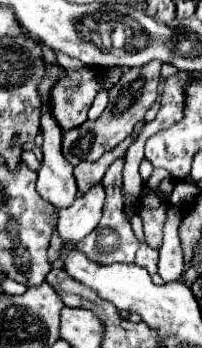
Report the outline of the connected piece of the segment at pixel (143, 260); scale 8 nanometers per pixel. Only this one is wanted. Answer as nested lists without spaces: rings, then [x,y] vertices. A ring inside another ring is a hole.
[[[145,242],[140,243],[138,253],[136,253],[135,263],[147,269],[154,284],[163,285],[163,280],[160,278],[157,271],[155,260],[159,259],[158,251],[148,246]]]

